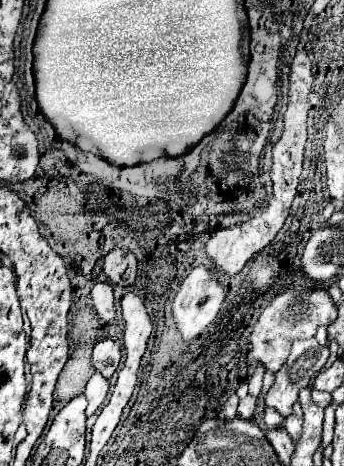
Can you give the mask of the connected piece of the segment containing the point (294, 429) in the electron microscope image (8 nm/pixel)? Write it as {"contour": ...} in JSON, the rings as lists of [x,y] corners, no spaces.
{"contour":[[[295,404],[293,406],[293,416],[285,418],[285,430],[289,432],[293,442],[297,442],[301,438],[301,426],[303,426],[303,412],[301,412],[301,406]]]}

